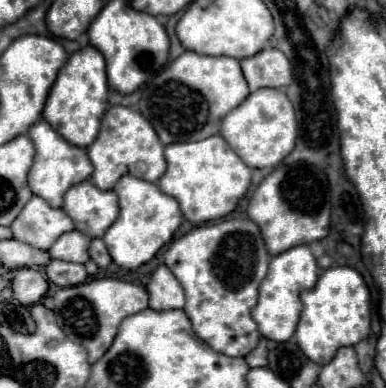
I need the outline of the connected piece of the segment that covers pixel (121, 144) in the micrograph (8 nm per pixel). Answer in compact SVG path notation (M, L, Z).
M112 106L104 114L100 134L88 146L88 156L94 166L92 182L100 190L114 188L114 182L118 182L118 178L122 174L138 174L138 178L156 182L166 170L164 146L162 146L158 134L150 126L150 122L136 108L130 108L130 106Z

